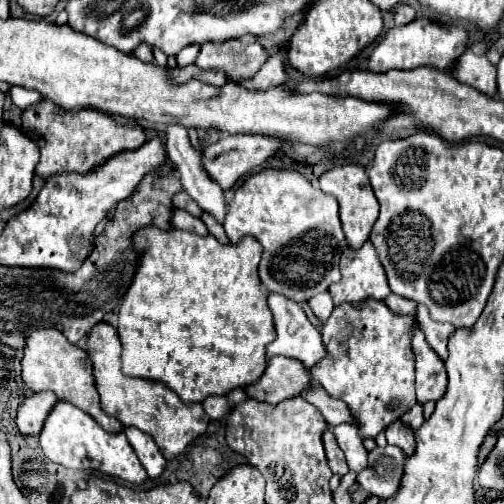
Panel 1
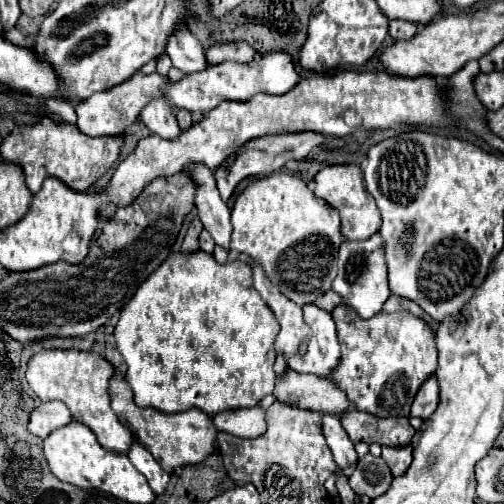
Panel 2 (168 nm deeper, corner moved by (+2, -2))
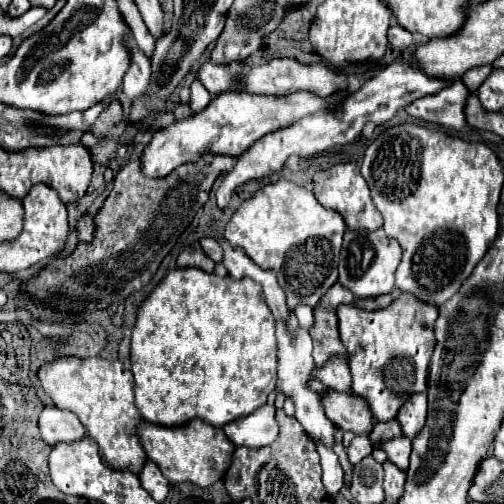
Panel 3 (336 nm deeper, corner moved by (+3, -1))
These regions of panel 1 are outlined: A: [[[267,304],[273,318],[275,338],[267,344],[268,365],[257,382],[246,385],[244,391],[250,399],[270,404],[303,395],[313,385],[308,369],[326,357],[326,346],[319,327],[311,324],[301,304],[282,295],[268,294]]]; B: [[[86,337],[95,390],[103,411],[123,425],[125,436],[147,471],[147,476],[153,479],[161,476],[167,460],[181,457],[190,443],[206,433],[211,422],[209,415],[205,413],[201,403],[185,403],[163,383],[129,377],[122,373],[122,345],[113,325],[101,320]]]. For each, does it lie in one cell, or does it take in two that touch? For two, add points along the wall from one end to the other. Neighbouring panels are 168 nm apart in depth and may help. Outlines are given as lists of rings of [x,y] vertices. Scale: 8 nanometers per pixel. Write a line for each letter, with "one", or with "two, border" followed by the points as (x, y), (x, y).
A: two, border (268, 358), (275, 355), (288, 356), (297, 359), (307, 370)
B: two, border (124, 428), (131, 425), (146, 432), (166, 460)

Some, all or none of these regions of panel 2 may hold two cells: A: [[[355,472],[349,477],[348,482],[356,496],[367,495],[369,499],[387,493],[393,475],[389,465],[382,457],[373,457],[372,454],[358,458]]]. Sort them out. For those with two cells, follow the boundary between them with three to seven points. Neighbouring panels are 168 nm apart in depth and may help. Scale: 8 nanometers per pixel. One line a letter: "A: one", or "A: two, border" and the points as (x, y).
A: one

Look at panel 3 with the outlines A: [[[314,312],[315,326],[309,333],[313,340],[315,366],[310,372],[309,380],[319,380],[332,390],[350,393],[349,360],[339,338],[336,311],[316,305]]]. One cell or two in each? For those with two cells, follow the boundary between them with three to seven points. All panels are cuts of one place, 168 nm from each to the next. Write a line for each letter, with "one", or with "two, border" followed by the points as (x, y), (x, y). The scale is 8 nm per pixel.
A: two, border (346, 357), (340, 353), (332, 353), (322, 364), (315, 365)

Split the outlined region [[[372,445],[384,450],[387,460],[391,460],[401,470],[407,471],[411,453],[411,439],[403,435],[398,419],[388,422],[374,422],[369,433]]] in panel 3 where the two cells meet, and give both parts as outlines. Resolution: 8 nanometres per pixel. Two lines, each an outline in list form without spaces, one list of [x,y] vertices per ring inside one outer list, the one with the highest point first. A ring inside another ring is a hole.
[[[398,419],[374,422],[373,429],[369,433],[370,441],[374,446],[382,440],[397,438],[399,435],[403,435],[403,429]]]
[[[405,435],[382,440],[376,447],[384,450],[387,460],[391,460],[401,470],[407,471],[411,453],[411,439]]]

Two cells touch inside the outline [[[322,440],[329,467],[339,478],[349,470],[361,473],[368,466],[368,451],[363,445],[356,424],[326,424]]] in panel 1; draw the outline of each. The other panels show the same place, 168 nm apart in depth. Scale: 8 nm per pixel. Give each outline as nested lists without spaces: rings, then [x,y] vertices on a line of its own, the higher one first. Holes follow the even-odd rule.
[[[341,423],[334,426],[333,434],[346,457],[346,465],[353,473],[361,473],[368,466],[368,451],[359,436],[356,424]]]
[[[326,424],[322,440],[329,467],[334,475],[341,478],[349,472],[349,469],[348,465],[346,465],[346,457],[342,453],[341,447],[337,444],[337,438],[333,434],[333,429],[334,426]]]

